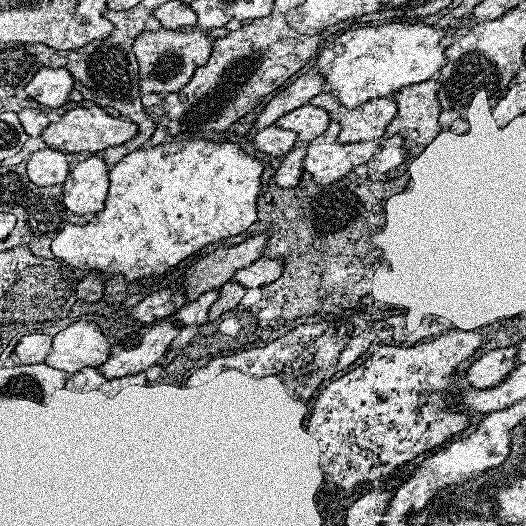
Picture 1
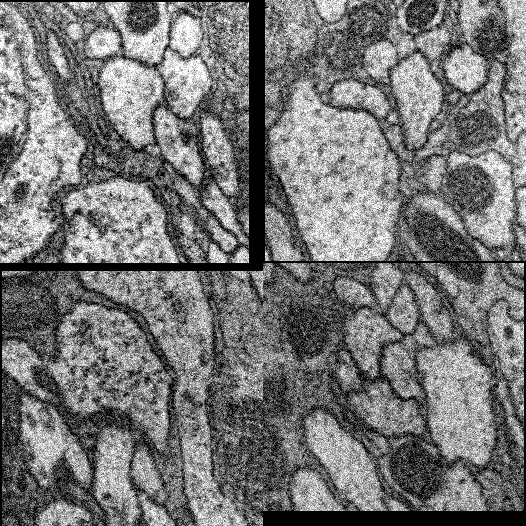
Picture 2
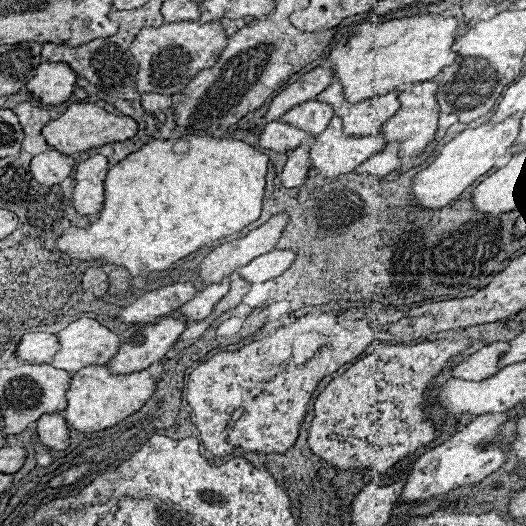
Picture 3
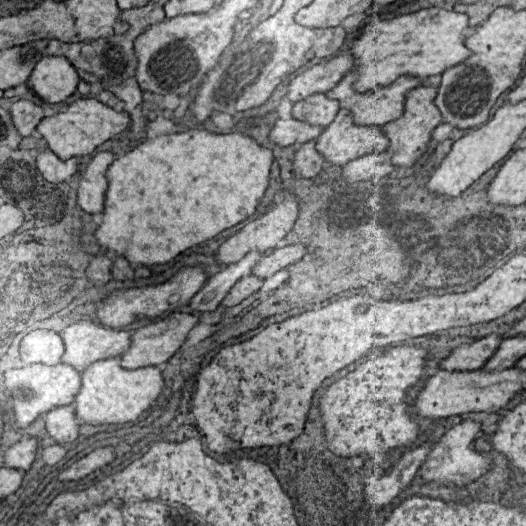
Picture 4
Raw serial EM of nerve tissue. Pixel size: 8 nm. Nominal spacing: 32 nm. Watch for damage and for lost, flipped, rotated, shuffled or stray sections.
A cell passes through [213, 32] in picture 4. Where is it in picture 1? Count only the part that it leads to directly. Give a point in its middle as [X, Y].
[167, 59]

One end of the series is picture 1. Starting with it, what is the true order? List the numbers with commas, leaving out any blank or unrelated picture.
1, 3, 2, 4

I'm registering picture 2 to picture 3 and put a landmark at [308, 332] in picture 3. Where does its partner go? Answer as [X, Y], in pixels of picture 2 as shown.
[191, 309]

